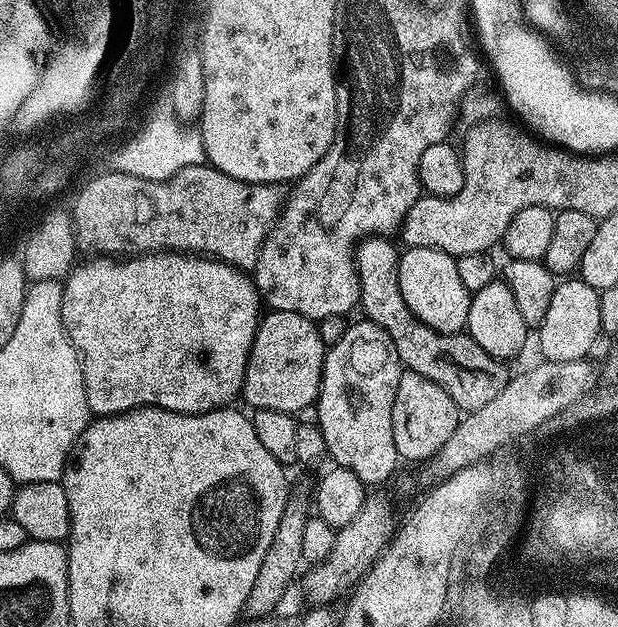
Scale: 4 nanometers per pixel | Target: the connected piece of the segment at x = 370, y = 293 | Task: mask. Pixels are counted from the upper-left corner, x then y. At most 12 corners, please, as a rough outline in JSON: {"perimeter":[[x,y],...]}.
{"perimeter":[[370,237],[355,258],[364,318],[404,370],[462,412],[511,378],[469,334],[439,333],[397,291],[399,247]]}

